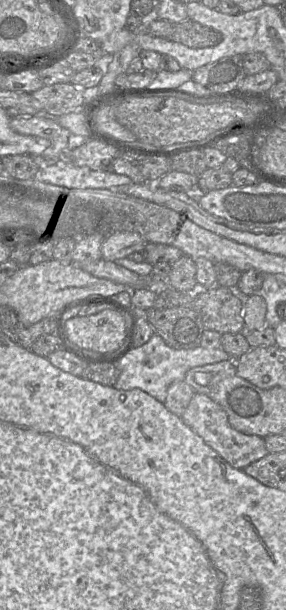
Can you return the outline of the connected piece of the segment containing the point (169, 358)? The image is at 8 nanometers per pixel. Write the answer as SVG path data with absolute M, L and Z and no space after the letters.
M154 334L151 339L142 346L134 347L117 364L119 377L114 387L119 390L140 389L159 402L164 403L167 398L169 386L174 382L185 379L186 373L194 367L214 364L229 360L230 356L220 348L174 349L168 346L158 335Z

